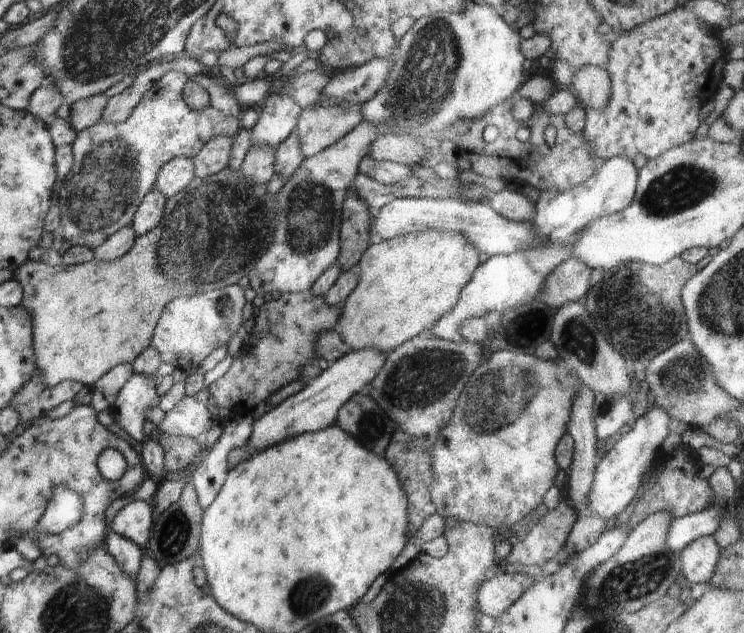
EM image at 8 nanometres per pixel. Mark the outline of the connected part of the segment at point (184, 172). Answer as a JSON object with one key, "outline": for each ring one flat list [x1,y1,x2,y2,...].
{"outline":[[175,157,160,168,152,188,158,190,168,200,172,196,176,196,178,192,182,192,194,178,192,159]]}

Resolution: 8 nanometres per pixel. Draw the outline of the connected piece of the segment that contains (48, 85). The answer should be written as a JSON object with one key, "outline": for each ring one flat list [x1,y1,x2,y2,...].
{"outline":[[47,81,32,92,25,111,47,124,64,103,62,92,54,86,54,82]]}

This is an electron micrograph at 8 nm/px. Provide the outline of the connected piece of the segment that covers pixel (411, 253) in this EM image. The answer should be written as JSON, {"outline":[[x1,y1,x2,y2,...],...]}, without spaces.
{"outline":[[432,229,396,236,368,246,356,265,358,285,341,306,342,314,336,324,338,336,351,351,378,348,386,358,390,350,406,342,410,336,420,334,420,330,428,330,442,314,450,312,458,304,460,292,470,283,472,272,479,268,478,264,480,252,460,232]]}

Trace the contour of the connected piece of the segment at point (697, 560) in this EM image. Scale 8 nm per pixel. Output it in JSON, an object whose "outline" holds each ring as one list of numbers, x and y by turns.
{"outline":[[712,535,698,538,679,554,680,571,690,584,708,583,714,575,720,551]]}

